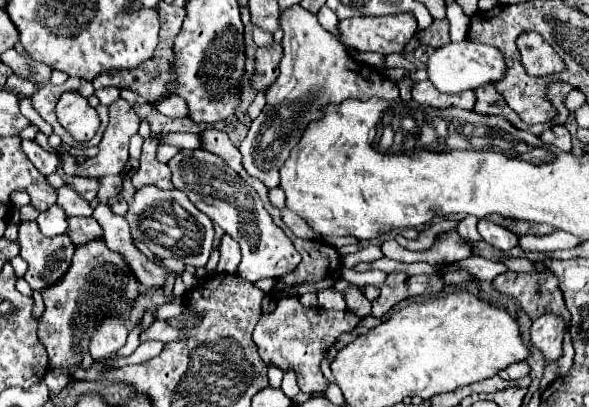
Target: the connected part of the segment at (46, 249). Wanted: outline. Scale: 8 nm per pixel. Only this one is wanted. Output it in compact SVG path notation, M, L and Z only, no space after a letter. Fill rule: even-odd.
M21 222L19 226L19 256L29 264L25 280L33 290L43 290L55 284L71 264L75 244L67 234L59 238L43 238L37 222Z

